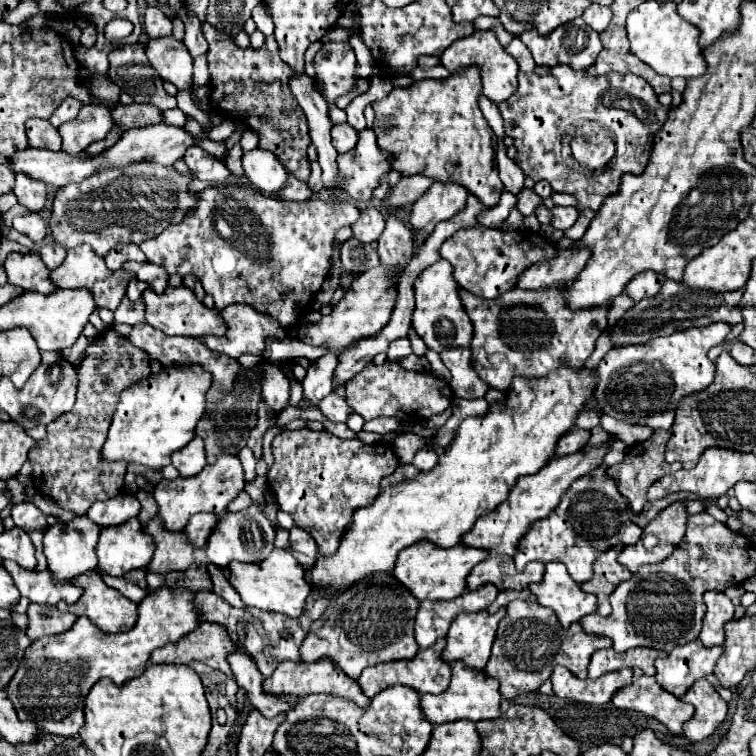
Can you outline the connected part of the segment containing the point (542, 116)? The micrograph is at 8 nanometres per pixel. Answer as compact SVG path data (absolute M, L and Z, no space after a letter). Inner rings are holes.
M536 66L534 72L518 74L518 90L514 92L512 98L508 98L506 102L502 102L498 106L500 116L504 120L504 132L506 136L514 138L514 146L516 146L516 156L514 162L522 168L524 176L536 180L546 180L554 192L566 192L578 198L578 210L590 208L590 210L600 210L600 206L604 204L604 200L612 194L616 194L618 190L618 178L626 172L644 172L648 156L650 156L650 148L652 148L652 140L654 134L662 128L662 124L666 122L666 114L670 112L668 108L664 108L658 102L656 92L652 90L652 86L636 76L636 74L616 74L610 72L606 76L590 76L588 72L574 72L570 66ZM590 112L598 112L596 114L596 122L600 122L604 128L608 128L614 134L616 140L616 154L614 158L608 162L608 166L604 170L596 170L596 172L586 172L586 170L570 170L568 164L564 162L564 158L560 156L558 150L554 150L554 138L558 138L558 132L562 134L566 130L566 126L574 124L584 124L588 120L588 116L592 116Z

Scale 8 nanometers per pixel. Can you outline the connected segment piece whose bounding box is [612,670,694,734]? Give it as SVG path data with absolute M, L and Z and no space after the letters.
M634 672L632 684L618 690L612 704L620 710L636 710L660 720L672 734L682 734L684 722L692 720L694 708L682 700L676 700L664 688L658 686L654 676Z

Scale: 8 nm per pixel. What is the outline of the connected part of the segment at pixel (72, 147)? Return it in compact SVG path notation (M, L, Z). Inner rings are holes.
M82 106L80 114L60 126L60 136L62 136L62 152L66 154L80 154L86 146L90 146L96 140L104 140L106 134L112 130L114 122L104 106Z

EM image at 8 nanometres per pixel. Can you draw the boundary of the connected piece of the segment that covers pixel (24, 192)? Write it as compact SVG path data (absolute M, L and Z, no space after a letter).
M16 174L14 194L16 194L18 202L24 204L24 208L28 208L30 212L40 212L46 204L46 186L44 186L44 182L30 180L24 174Z

